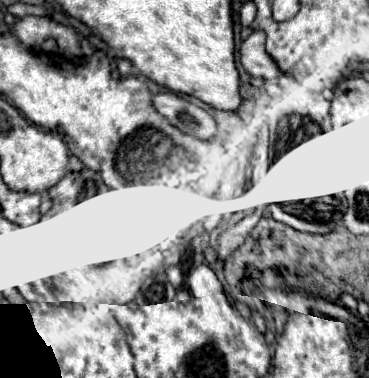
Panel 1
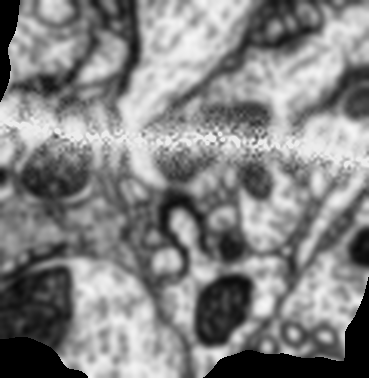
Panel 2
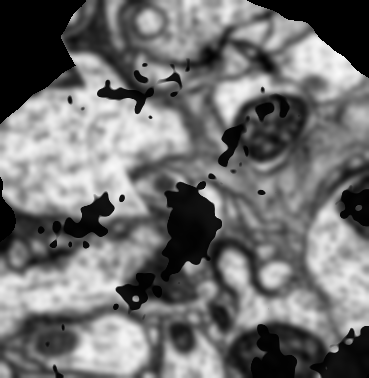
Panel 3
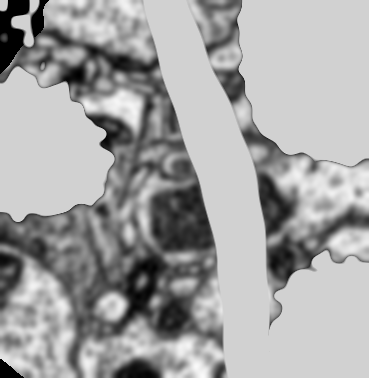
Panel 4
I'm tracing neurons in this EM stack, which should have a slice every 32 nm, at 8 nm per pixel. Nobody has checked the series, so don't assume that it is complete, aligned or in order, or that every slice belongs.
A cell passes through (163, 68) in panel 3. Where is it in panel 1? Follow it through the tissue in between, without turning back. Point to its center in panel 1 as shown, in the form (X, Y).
(255, 62)

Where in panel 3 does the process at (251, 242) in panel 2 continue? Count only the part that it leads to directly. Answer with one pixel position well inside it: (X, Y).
(189, 360)

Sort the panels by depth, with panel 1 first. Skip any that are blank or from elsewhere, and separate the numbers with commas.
1, 4, 2, 3

